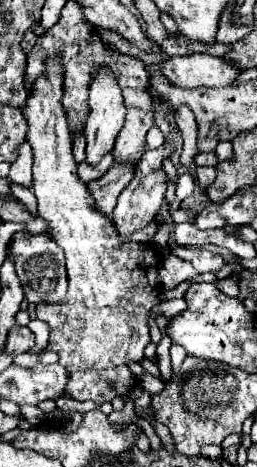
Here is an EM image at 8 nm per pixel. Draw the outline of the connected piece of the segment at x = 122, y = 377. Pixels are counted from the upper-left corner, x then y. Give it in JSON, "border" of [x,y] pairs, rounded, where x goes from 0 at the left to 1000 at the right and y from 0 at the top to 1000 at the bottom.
{"border":[[[233,120],[179,128],[171,158],[109,193],[109,218],[86,231],[86,244],[109,261],[101,300],[132,330],[132,394],[125,407],[148,424],[148,458],[179,471],[187,505],[249,535],[257,578],[265,578],[265,625],[241,651],[148,651],[140,681],[179,690],[195,702],[187,745],[233,762],[233,779],[265,788],[272,814],[257,844],[288,857],[366,857],[374,865],[428,861],[444,848],[490,848],[506,827],[529,818],[529,805],[498,792],[498,775],[545,775],[560,767],[560,745],[584,732],[576,715],[576,672],[607,655],[615,630],[630,621],[615,595],[615,557],[607,540],[584,527],[490,518],[459,510],[459,497],[436,471],[374,450],[366,424],[342,411],[342,398],[304,381],[304,351],[280,330],[280,283],[265,270],[265,248],[241,227],[241,184],[249,150]]]}

